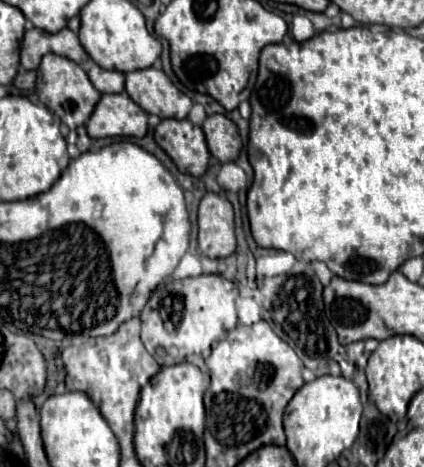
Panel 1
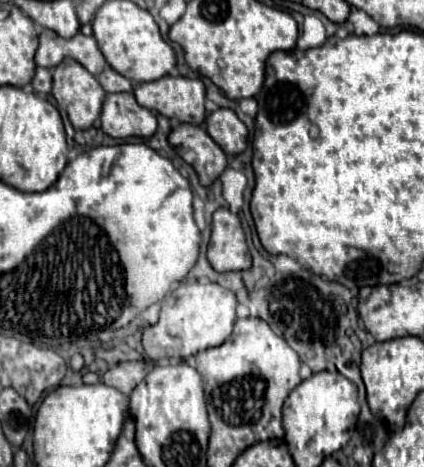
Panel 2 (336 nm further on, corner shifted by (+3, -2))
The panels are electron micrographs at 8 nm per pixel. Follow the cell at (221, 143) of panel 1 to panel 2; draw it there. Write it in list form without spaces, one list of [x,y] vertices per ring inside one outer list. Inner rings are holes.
[[[217,109],[209,113],[207,133],[227,155],[243,153],[247,147],[247,127],[231,109]]]

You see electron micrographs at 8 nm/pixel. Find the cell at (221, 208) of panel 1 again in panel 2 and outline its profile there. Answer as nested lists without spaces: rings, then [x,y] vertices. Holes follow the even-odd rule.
[[[217,209],[213,213],[213,231],[207,259],[219,273],[245,271],[251,267],[251,255],[245,243],[241,221],[229,209]]]

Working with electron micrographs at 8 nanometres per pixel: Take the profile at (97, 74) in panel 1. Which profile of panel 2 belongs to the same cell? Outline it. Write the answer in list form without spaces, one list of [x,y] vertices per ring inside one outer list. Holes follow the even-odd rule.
[[[109,65],[103,69],[101,75],[97,75],[97,81],[101,83],[101,87],[107,93],[121,93],[121,91],[131,91],[131,81],[125,79],[123,75],[119,75],[115,69],[111,69]]]

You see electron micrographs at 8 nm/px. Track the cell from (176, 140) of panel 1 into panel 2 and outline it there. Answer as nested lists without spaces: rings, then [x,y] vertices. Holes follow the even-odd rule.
[[[181,123],[171,131],[169,143],[189,165],[195,167],[203,187],[209,187],[227,169],[227,157],[223,149],[209,137],[203,127]]]

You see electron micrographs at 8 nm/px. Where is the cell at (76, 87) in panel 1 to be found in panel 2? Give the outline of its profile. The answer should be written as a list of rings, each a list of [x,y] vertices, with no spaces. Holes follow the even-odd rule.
[[[73,59],[61,61],[53,69],[53,97],[69,115],[75,129],[89,129],[101,115],[105,91],[95,75]]]

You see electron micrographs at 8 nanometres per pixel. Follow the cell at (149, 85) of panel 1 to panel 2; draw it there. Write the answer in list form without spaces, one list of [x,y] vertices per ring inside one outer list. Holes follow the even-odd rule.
[[[161,77],[141,83],[133,91],[139,105],[155,109],[169,119],[201,125],[205,121],[205,85],[201,79]]]

